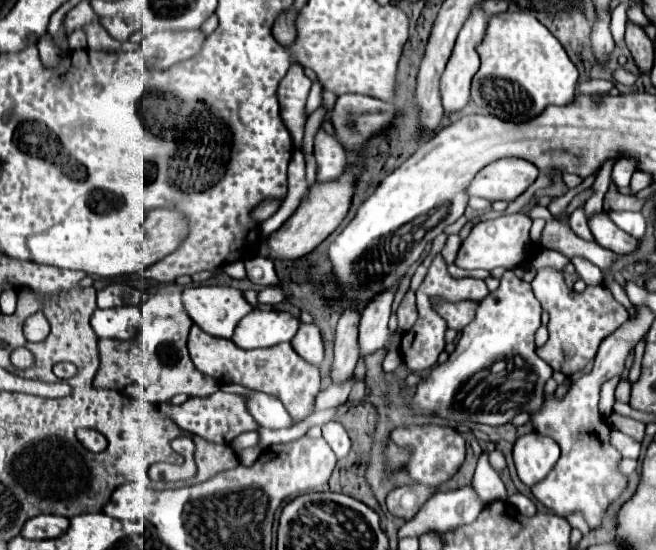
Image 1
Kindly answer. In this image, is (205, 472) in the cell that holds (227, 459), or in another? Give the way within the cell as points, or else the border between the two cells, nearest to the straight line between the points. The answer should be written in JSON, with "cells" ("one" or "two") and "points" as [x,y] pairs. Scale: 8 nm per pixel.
{"cells":"one","points":[[216,465]]}

